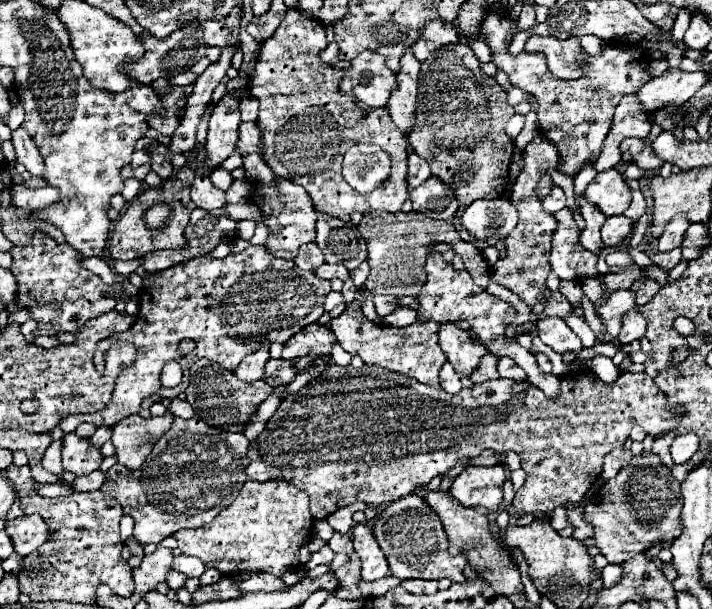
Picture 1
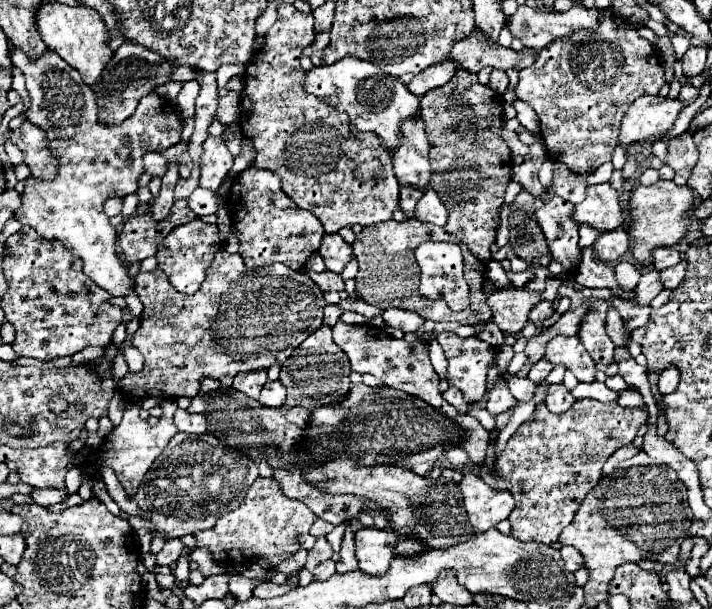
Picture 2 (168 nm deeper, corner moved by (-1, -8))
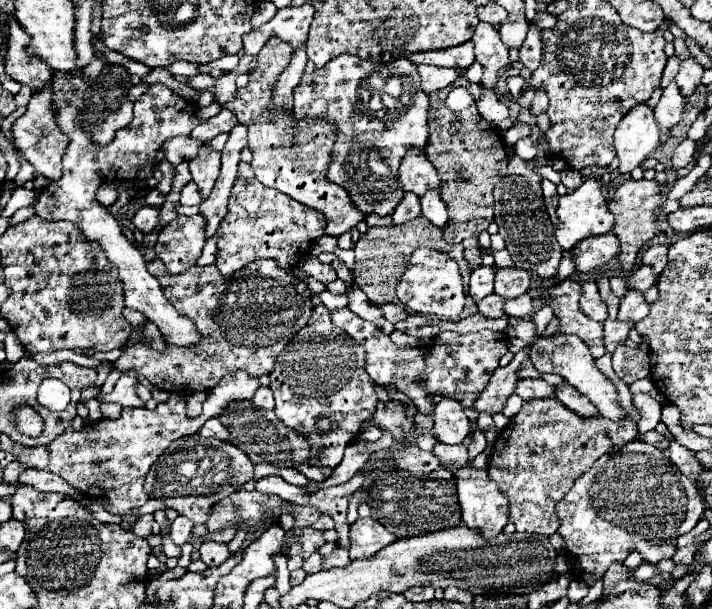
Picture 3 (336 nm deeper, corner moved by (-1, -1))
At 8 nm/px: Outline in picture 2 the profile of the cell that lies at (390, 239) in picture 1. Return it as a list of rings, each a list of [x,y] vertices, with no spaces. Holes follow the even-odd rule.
[[[409,218],[405,222],[379,222],[375,226],[363,228],[361,234],[357,234],[353,242],[353,254],[359,260],[359,272],[357,272],[357,296],[365,300],[367,304],[379,306],[379,308],[401,308],[419,314],[425,320],[434,322],[458,322],[462,325],[474,325],[479,322],[488,322],[491,317],[491,309],[487,304],[487,295],[483,293],[483,278],[485,278],[485,264],[475,260],[471,252],[467,249],[462,255],[464,257],[464,277],[471,289],[471,304],[467,310],[460,313],[451,311],[444,303],[444,300],[425,300],[419,296],[420,268],[415,262],[414,250],[427,242],[427,240],[437,240],[437,242],[457,242],[451,234],[447,234],[443,228],[419,222],[415,218]]]

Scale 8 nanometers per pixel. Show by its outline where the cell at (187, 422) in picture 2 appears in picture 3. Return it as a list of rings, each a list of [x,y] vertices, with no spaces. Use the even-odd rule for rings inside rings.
[[[207,419],[203,423],[203,427],[199,429],[199,433],[209,433],[209,437],[217,437],[217,439],[223,439],[227,441],[227,429],[219,423],[219,419]]]

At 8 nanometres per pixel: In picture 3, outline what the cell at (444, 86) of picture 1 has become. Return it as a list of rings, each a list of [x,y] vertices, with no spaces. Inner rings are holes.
[[[459,77],[455,83],[449,87],[435,91],[429,95],[431,105],[429,105],[429,141],[425,147],[425,153],[433,167],[439,173],[441,187],[439,193],[447,205],[449,211],[449,225],[445,227],[445,239],[449,243],[461,243],[465,247],[465,259],[469,261],[469,267],[475,269],[481,265],[483,249],[479,247],[479,233],[489,227],[493,221],[493,189],[505,177],[507,173],[507,147],[503,141],[501,131],[491,125],[487,119],[483,119],[477,111],[475,105],[461,113],[453,113],[451,109],[445,107],[447,93],[455,87],[463,85],[473,99],[477,101],[481,97],[481,83],[469,83],[465,77]],[[459,123],[459,129],[451,133],[451,127]],[[493,129],[493,133],[491,133]]]

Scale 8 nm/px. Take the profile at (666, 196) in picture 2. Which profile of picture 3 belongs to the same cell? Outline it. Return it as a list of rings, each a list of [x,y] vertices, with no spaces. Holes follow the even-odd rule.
[[[627,179],[613,195],[611,203],[609,203],[609,211],[615,215],[615,227],[613,233],[619,237],[621,241],[621,251],[619,251],[619,259],[621,259],[621,267],[625,271],[633,271],[635,267],[635,259],[637,253],[641,251],[641,247],[647,245],[647,241],[651,241],[657,235],[657,223],[659,223],[659,209],[665,201],[665,193],[663,193],[663,185],[647,179]]]

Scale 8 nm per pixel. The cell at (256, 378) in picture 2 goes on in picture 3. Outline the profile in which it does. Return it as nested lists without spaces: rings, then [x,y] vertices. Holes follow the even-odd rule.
[[[233,371],[221,379],[221,383],[209,391],[207,401],[203,403],[203,413],[195,419],[186,416],[186,400],[179,394],[171,393],[167,401],[157,403],[155,411],[145,407],[123,407],[123,415],[115,421],[95,421],[85,425],[81,431],[67,429],[57,441],[49,443],[47,447],[19,447],[9,438],[1,438],[1,443],[7,446],[17,461],[33,463],[35,469],[49,469],[69,481],[75,489],[83,495],[105,497],[109,499],[109,511],[123,517],[123,527],[131,527],[137,519],[131,509],[141,507],[147,503],[147,493],[143,491],[143,479],[149,467],[157,461],[157,457],[171,445],[171,441],[193,435],[199,427],[209,419],[217,417],[223,407],[231,401],[251,399],[259,387],[259,379],[251,377],[245,371]]]

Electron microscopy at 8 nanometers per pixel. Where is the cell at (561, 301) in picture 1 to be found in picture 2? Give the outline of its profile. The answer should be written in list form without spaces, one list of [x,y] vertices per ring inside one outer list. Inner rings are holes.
[[[539,302],[533,306],[533,310],[529,312],[529,322],[533,324],[543,324],[545,318],[549,318],[553,314],[553,302]]]

